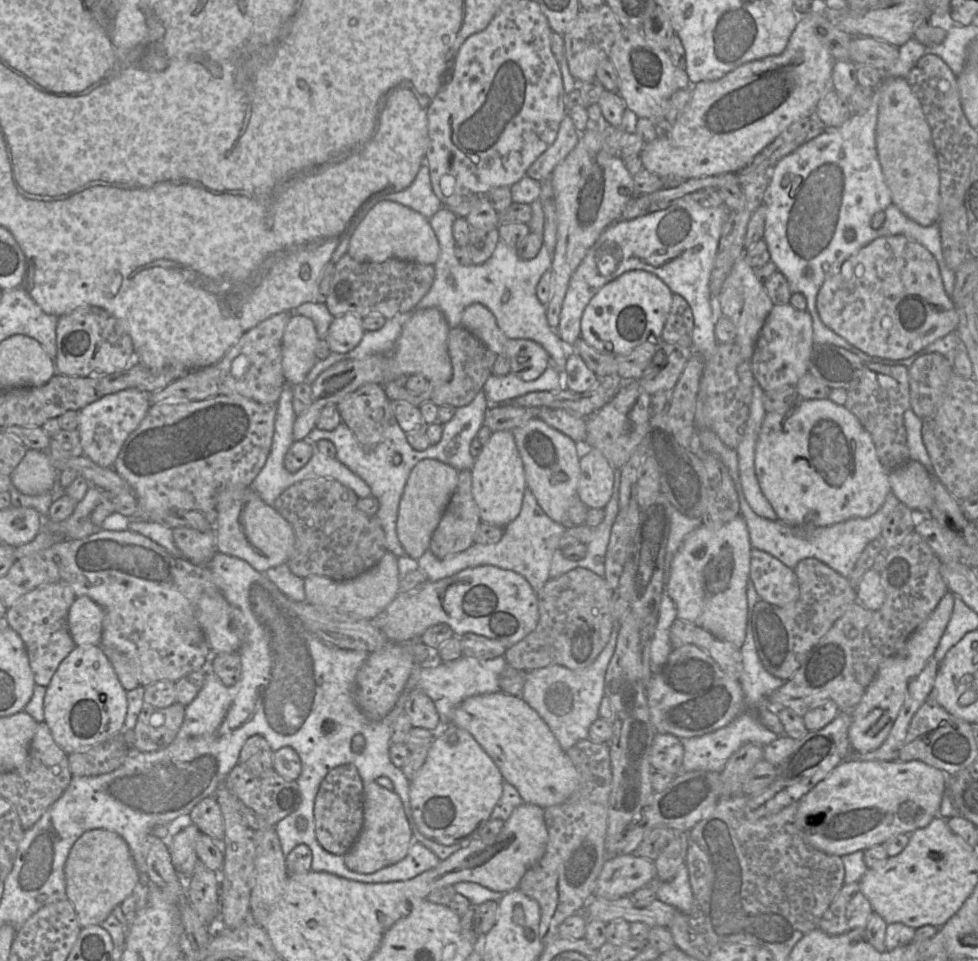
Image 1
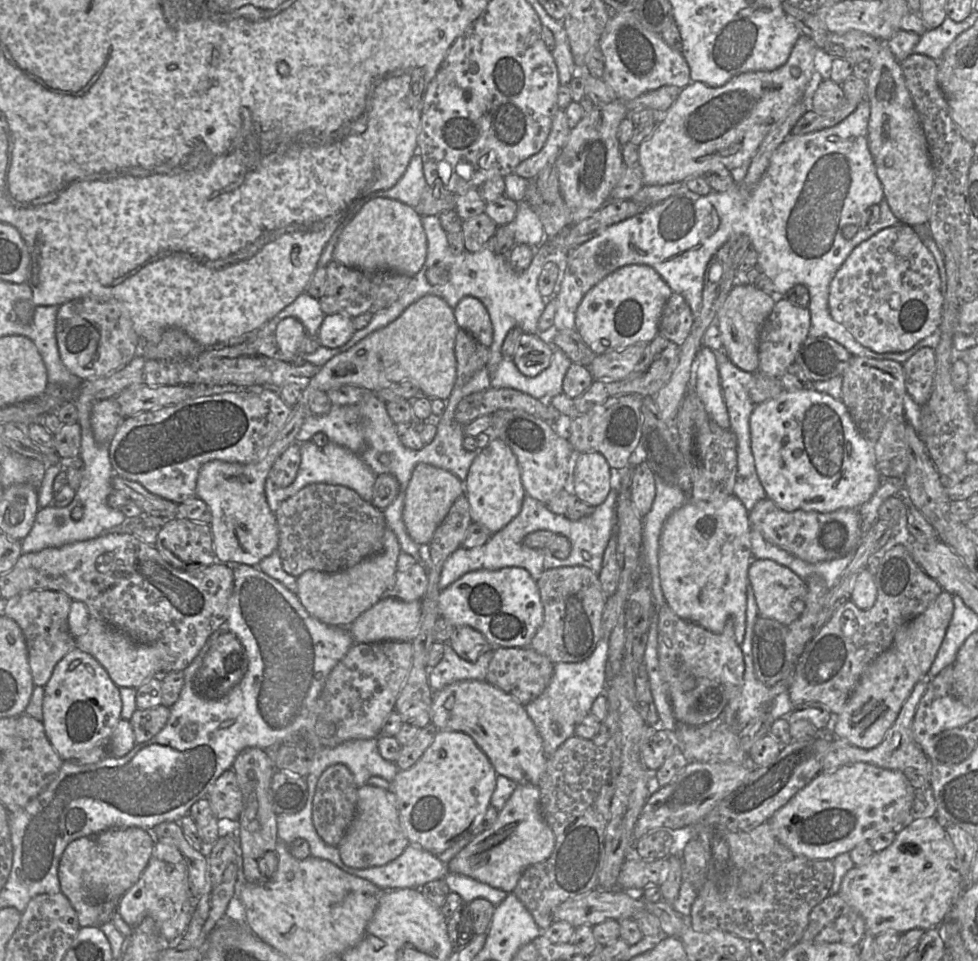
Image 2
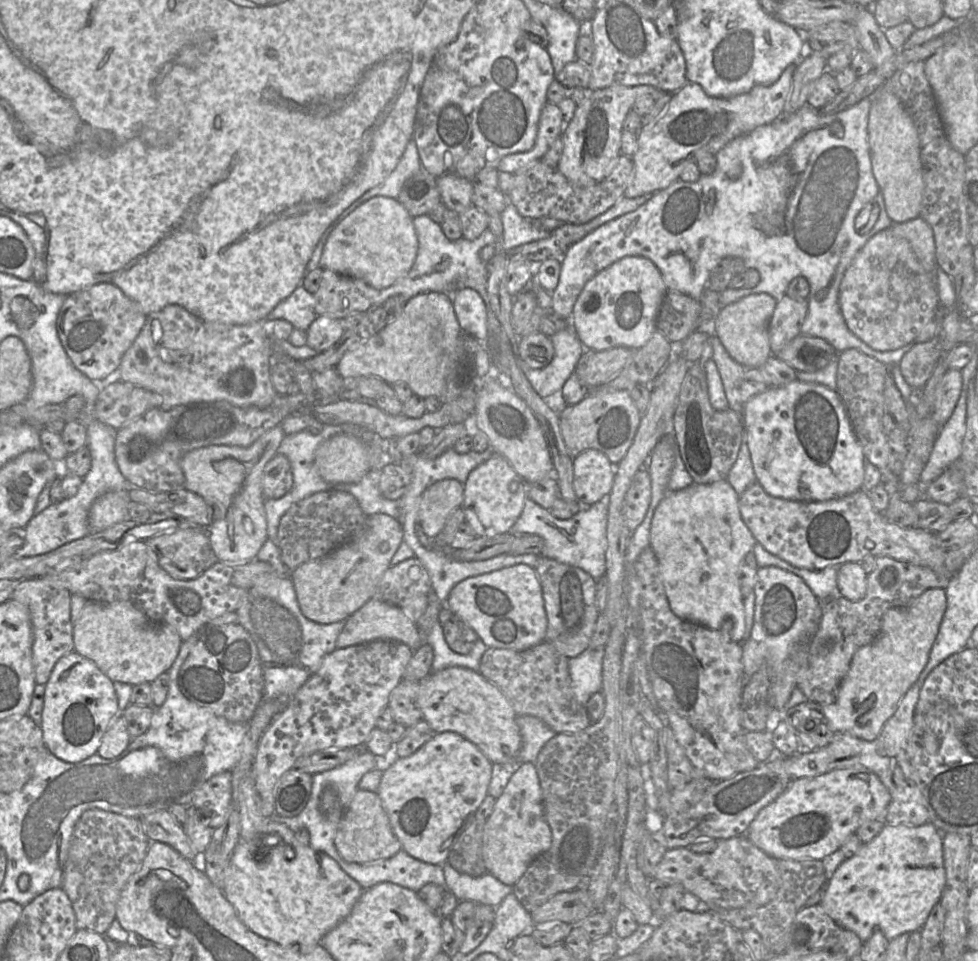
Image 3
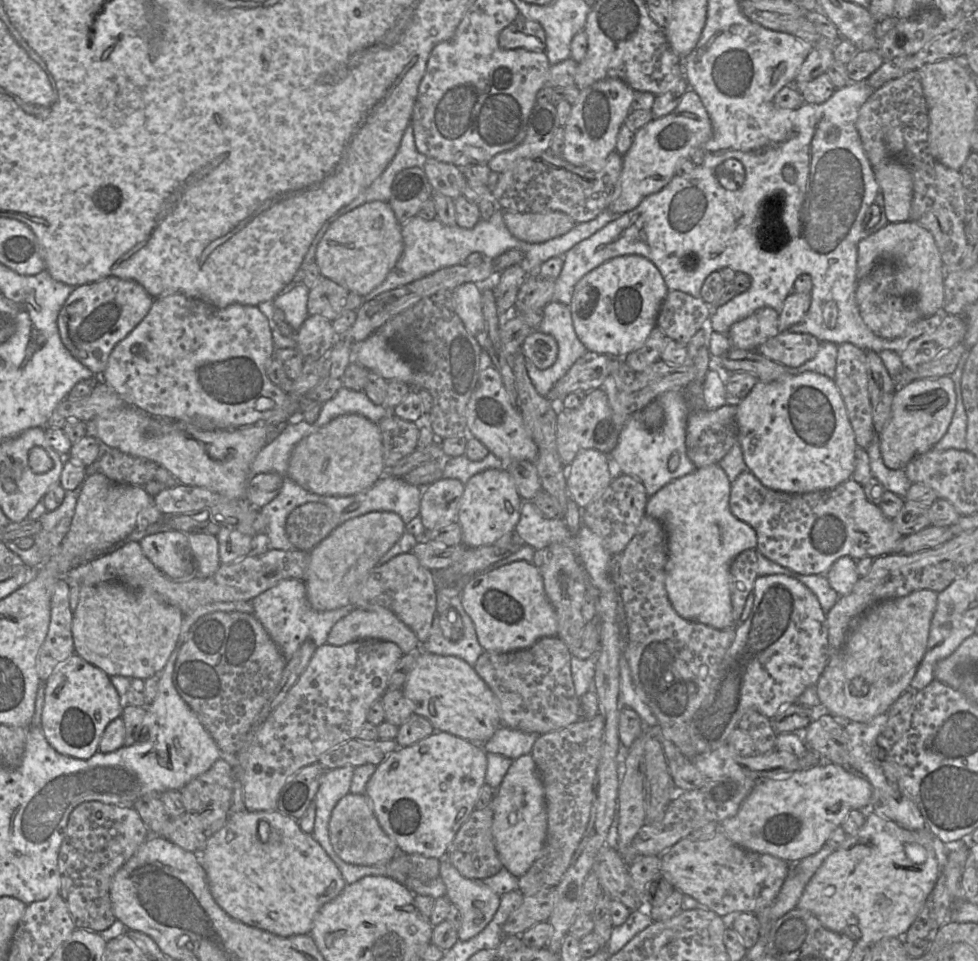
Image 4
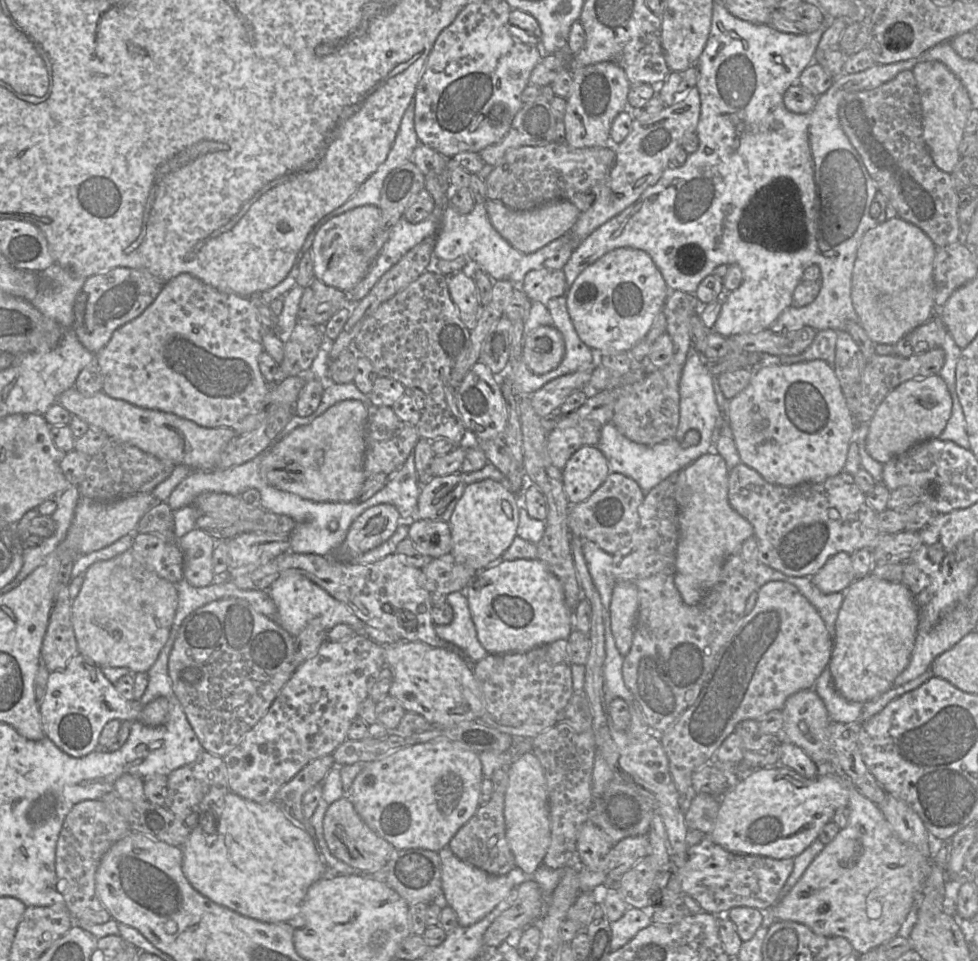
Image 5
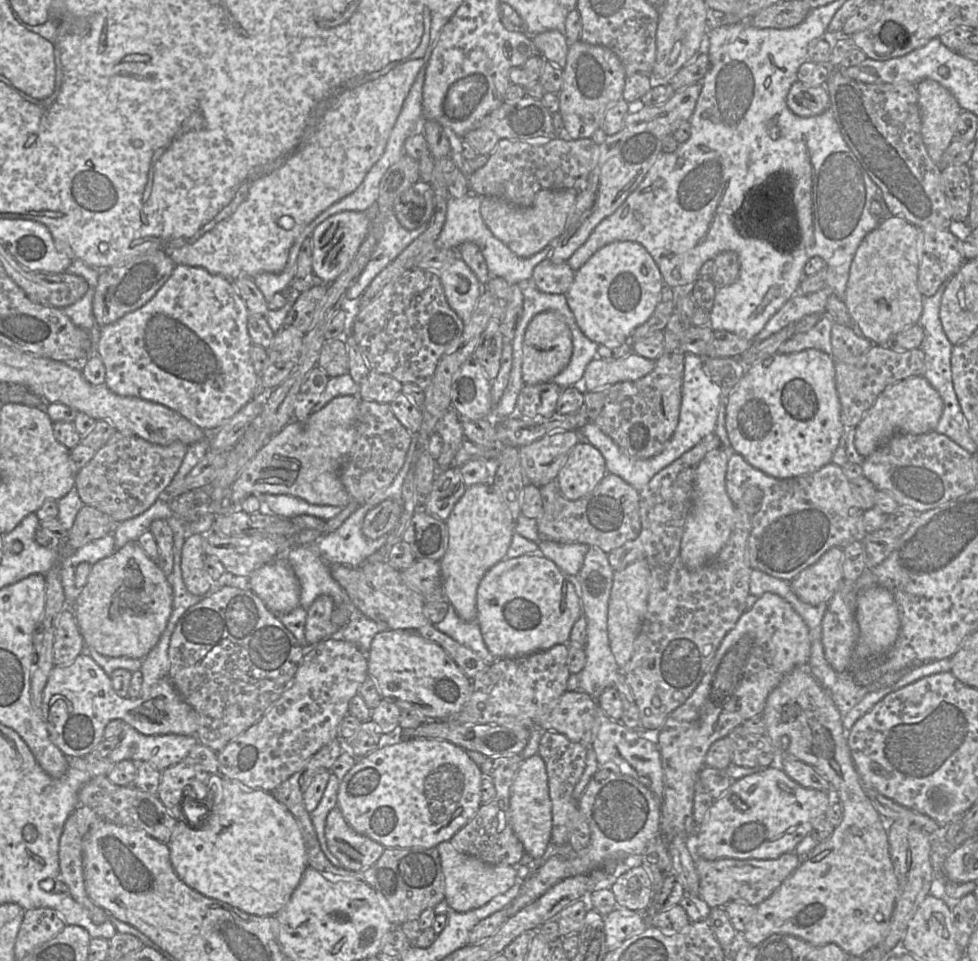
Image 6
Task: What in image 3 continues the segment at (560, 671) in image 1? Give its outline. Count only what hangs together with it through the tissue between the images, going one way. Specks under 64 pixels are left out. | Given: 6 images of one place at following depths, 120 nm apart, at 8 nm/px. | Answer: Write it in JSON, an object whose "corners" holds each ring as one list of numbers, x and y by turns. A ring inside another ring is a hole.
{"corners":[[588,648,579,656,570,658,568,670,572,692,581,705,602,689,604,648],[517,716,522,746,518,755,519,763,536,763,537,757,543,746,556,735,548,725,534,716]]}

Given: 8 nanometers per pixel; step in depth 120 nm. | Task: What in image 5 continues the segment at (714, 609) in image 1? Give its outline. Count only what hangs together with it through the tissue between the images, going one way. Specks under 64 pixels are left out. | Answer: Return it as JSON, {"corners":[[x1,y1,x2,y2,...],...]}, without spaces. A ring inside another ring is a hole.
{"corners":[[714,450,700,456,676,476,674,496,678,505,679,538,675,556,674,584,685,604,698,604,719,579,724,562,749,537,754,536,753,526,739,515,728,501,729,469,722,456]]}

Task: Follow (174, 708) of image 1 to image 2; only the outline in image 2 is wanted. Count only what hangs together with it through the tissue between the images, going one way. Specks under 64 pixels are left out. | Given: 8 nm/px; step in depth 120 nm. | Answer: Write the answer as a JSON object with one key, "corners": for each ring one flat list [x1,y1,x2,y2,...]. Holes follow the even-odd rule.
{"corners":[[158,705,147,709,136,709,129,722,132,726,136,744,149,741,165,726,170,708]]}

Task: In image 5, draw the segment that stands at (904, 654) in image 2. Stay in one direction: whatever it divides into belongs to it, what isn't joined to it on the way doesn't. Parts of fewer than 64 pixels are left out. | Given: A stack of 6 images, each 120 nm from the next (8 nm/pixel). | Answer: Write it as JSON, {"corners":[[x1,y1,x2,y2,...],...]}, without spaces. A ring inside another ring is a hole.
{"corners":[[871,573,854,580,843,596,832,636,833,649,828,668,835,688,844,698,866,703,890,690,896,677,908,666,918,634,918,609,904,584,888,582]]}

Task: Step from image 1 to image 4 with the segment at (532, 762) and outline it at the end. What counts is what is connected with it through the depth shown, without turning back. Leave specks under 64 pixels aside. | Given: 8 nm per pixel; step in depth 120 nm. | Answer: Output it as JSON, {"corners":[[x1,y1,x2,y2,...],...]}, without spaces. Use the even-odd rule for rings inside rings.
{"corners":[[422,651,402,687,413,713,425,717,435,731,444,731,483,746,501,726,499,703,487,683,466,661,456,656,441,656]]}

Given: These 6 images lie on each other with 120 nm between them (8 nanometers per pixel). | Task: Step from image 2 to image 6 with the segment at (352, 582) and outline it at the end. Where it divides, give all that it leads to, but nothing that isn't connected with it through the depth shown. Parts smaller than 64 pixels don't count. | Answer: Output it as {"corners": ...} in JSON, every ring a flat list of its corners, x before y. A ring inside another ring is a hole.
{"corners":[[383,501,366,514,362,525,364,536,375,540,387,535,397,524,400,515,401,507,397,501]]}

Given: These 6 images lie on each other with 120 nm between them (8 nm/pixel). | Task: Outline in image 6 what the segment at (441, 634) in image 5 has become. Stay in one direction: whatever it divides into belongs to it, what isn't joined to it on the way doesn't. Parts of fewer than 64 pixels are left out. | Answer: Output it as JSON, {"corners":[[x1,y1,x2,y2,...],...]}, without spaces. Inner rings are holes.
{"corners":[[451,604,448,605,445,618,434,625,440,632,450,636,458,643,469,647,486,664,491,664,497,659,489,652,483,640,478,622,476,620,462,620]]}

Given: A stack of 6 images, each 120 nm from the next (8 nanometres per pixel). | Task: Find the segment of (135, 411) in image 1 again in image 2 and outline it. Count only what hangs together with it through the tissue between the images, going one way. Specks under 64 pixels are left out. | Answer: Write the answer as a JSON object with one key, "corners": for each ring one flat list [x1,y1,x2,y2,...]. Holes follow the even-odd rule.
{"corners":[[115,397,95,401,91,410,91,427,96,442,110,445,124,419]]}

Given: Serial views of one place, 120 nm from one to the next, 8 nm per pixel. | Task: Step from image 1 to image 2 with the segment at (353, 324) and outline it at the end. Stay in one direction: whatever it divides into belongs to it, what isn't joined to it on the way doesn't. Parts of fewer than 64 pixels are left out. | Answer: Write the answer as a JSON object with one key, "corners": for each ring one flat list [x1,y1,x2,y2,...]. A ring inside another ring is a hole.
{"corners":[[345,314,325,315,317,338,323,347,337,348,346,344,355,333,352,318]]}

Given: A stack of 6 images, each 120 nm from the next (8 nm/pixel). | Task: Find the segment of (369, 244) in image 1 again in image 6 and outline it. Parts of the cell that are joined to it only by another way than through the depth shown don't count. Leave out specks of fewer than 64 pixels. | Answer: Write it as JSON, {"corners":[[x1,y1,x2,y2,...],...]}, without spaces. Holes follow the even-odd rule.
{"corners":[[344,211,334,214,319,224,312,233,312,272,323,284,332,283,349,266,366,239,371,220,365,212]]}

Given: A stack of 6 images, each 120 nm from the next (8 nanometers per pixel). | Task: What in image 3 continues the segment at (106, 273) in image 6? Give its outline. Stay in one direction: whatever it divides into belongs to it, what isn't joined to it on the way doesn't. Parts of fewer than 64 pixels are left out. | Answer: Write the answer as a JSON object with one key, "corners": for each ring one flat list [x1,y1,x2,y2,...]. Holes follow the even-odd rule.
{"corners":[[99,283,66,297,58,317,57,332,74,366,94,382,114,378,124,353,141,332,147,315,139,305,112,283]]}

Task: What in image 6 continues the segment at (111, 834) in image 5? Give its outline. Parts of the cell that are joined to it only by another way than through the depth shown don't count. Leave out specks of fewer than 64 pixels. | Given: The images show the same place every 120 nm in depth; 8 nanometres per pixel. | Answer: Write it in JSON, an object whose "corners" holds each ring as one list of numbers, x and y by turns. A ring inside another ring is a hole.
{"corners":[[78,805,65,821,60,835,58,851,60,873,57,878,60,878,67,885,73,899,89,911,91,920,95,925,105,922,107,912,97,906,86,893,83,874,83,845,84,838,90,828,94,823,99,823,100,820,104,819,100,818,90,807]]}

